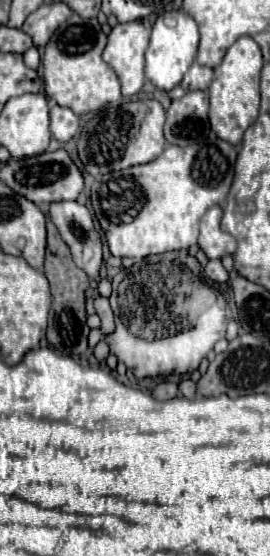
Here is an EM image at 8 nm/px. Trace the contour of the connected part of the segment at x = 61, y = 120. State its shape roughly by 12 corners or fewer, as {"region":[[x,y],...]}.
{"region":[[50,107],[50,133],[70,141],[80,119],[68,107]]}

